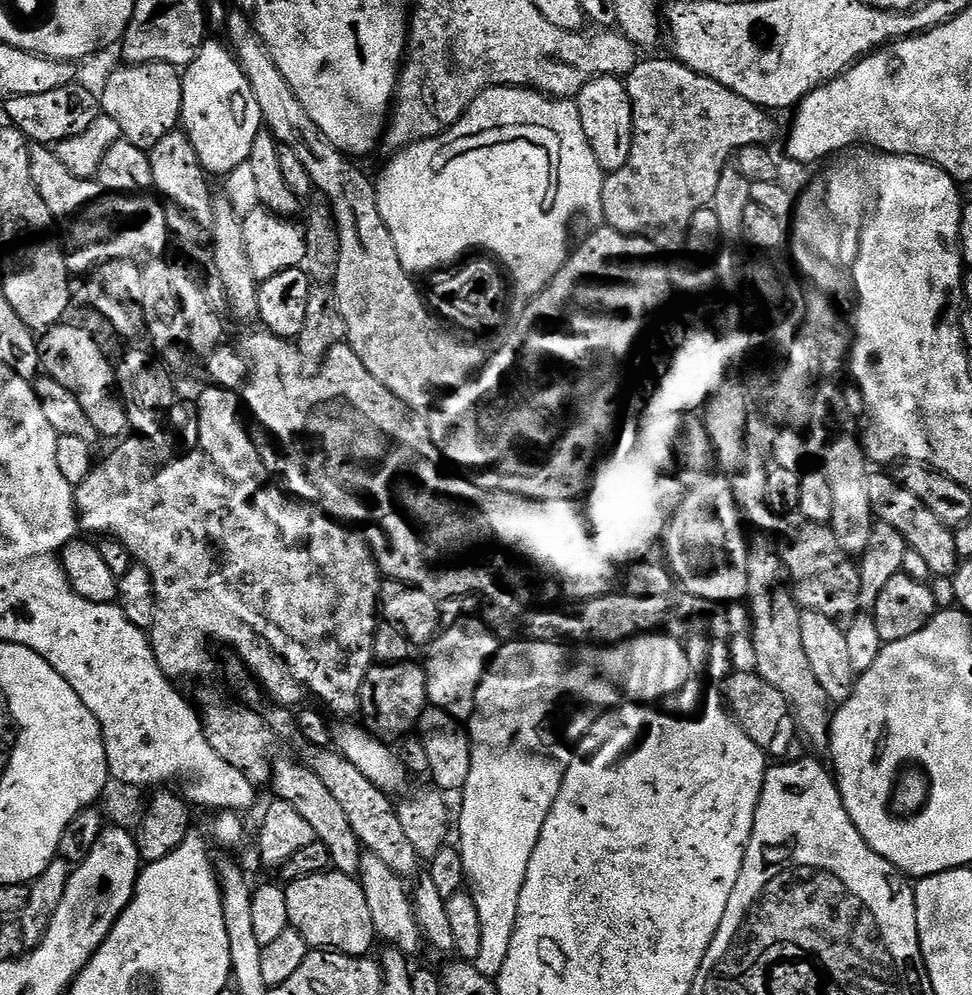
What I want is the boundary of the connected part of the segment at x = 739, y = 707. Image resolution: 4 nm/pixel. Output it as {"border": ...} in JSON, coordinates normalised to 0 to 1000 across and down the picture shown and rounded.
{"border":[[[755,673],[743,686],[743,698],[749,715],[761,727],[763,734],[772,738],[776,750],[786,755],[787,760],[798,766],[814,761],[811,759],[815,756],[815,747],[820,747],[821,744],[819,726],[815,722],[815,713],[812,712],[809,702],[805,702],[805,697],[800,697],[800,693],[792,689],[792,685],[779,679],[777,674]]]}

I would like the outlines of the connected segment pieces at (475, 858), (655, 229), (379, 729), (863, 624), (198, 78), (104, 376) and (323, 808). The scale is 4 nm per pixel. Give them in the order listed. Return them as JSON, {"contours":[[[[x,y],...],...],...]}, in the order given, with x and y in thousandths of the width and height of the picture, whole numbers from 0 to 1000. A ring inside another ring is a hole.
{"contours":[[[[672,637],[670,639],[653,639],[651,643],[641,643],[639,647],[631,647],[629,649],[618,650],[616,653],[597,653],[593,660],[590,661],[583,650],[578,647],[563,647],[562,645],[553,645],[552,643],[544,643],[542,641],[528,641],[515,650],[514,654],[510,656],[510,660],[507,661],[506,666],[502,669],[502,674],[498,676],[496,685],[492,689],[492,697],[490,698],[490,709],[486,715],[486,723],[480,725],[479,735],[481,738],[481,744],[486,748],[486,761],[484,762],[484,782],[479,782],[479,790],[475,793],[475,801],[477,805],[473,808],[473,845],[471,845],[471,851],[475,858],[475,870],[477,871],[477,883],[479,885],[479,895],[481,899],[488,903],[488,911],[492,911],[492,928],[495,932],[495,950],[492,951],[492,959],[488,966],[492,979],[497,981],[511,982],[514,980],[517,969],[521,967],[521,959],[525,959],[525,943],[529,943],[529,931],[531,930],[531,924],[533,923],[533,903],[537,898],[537,890],[541,886],[541,870],[545,870],[545,858],[549,858],[549,850],[553,850],[553,838],[558,838],[558,830],[562,830],[562,822],[566,818],[566,814],[570,810],[570,802],[574,802],[574,794],[578,794],[578,782],[582,782],[582,774],[586,770],[588,765],[588,758],[593,755],[593,749],[596,748],[598,742],[604,738],[607,734],[609,727],[621,719],[623,716],[630,715],[632,712],[638,711],[640,708],[666,708],[668,710],[674,709],[676,706],[686,705],[688,702],[701,695],[708,686],[713,682],[711,675],[709,662],[706,659],[706,651],[703,646],[699,643],[694,643],[692,639],[681,639],[678,637]]],[[[694,58],[686,59],[687,60],[659,59],[657,63],[655,63],[653,70],[644,77],[646,93],[648,94],[648,107],[650,108],[650,143],[648,158],[645,159],[644,167],[640,167],[638,171],[627,174],[622,178],[619,193],[620,220],[622,224],[633,230],[634,233],[665,239],[676,249],[676,252],[680,254],[695,253],[700,249],[702,251],[705,248],[709,220],[717,214],[718,210],[727,208],[733,203],[741,173],[752,160],[754,153],[763,147],[772,147],[773,145],[793,146],[793,141],[798,137],[798,125],[794,122],[795,114],[793,112],[784,110],[779,107],[779,105],[774,105],[767,98],[755,94],[747,86],[735,82],[728,76],[723,76],[714,70],[710,70],[705,64],[700,63],[699,60]]],[[[424,666],[385,669],[372,685],[369,723],[384,740],[396,746],[417,743],[431,729],[436,713],[441,711],[438,677],[431,666]]],[[[902,526],[895,537],[895,549],[883,561],[885,610],[889,614],[879,619],[870,631],[872,636],[870,646],[874,648],[874,662],[882,677],[895,673],[895,669],[899,669],[899,664],[903,662],[907,648],[903,641],[903,629],[899,625],[896,614],[893,613],[903,605],[903,597],[907,597],[907,592],[916,586],[916,581],[930,574],[931,554],[932,548],[924,533],[920,533],[920,529]]],[[[211,39],[200,62],[188,69],[184,128],[192,135],[195,147],[200,147],[200,155],[204,157],[204,163],[210,168],[211,174],[218,179],[234,179],[241,171],[245,171],[245,167],[254,165],[257,150],[261,148],[261,139],[270,132],[270,122],[265,103],[261,103],[261,94],[257,90],[257,82],[253,82],[253,74],[249,74],[249,66],[245,66],[239,49],[234,43],[226,41],[225,44],[218,39]]],[[[63,324],[40,339],[41,369],[44,377],[56,380],[56,384],[68,388],[68,392],[72,392],[72,396],[80,400],[80,405],[84,412],[88,412],[88,420],[93,420],[100,439],[127,439],[133,433],[133,428],[130,412],[119,389],[116,363],[111,363],[111,358],[103,351],[102,344],[88,331],[70,325]]],[[[285,763],[280,769],[278,792],[284,795],[283,803],[293,804],[302,810],[302,814],[307,814],[307,818],[311,818],[311,822],[315,822],[315,826],[319,826],[325,843],[331,846],[331,850],[335,850],[342,863],[341,871],[345,875],[366,880],[370,874],[372,853],[364,834],[360,834],[360,825],[356,823],[348,805],[340,799],[340,794],[335,794],[331,782],[324,780],[312,767],[300,764]]]]}

